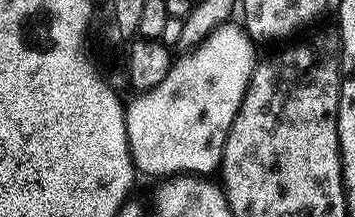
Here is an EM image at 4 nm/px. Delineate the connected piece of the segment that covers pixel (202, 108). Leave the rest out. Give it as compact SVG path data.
M239 23L220 24L185 60L177 59L154 90L139 93L136 101L127 105L126 138L137 173L159 178L181 174L207 177L219 169L228 131L258 63L255 47Z

